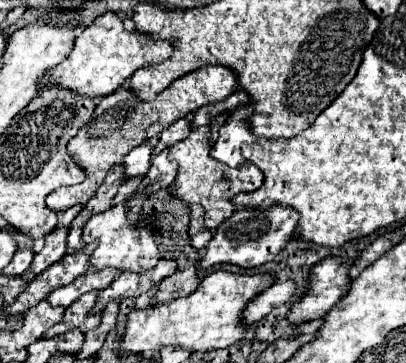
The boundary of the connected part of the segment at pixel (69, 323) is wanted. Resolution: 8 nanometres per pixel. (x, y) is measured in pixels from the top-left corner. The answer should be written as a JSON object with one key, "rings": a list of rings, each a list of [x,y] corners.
{"rings":[[[98,290],[87,292],[82,295],[71,306],[66,308],[62,320],[58,324],[54,324],[52,330],[48,330],[44,336],[56,336],[56,334],[64,334],[70,328],[80,328],[84,330],[84,320],[88,318],[89,311],[94,307],[98,295]]]}

